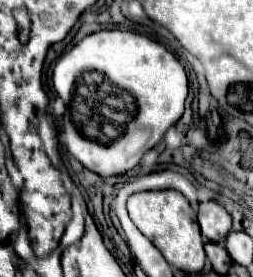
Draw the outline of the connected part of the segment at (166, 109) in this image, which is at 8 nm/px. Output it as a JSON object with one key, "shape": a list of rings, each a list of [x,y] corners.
{"shape":[[[100,30],[86,36],[58,60],[52,82],[58,96],[66,100],[60,142],[84,168],[98,176],[118,176],[132,170],[142,154],[154,148],[164,132],[180,120],[188,96],[186,72],[174,54],[148,36],[126,30]]]}

